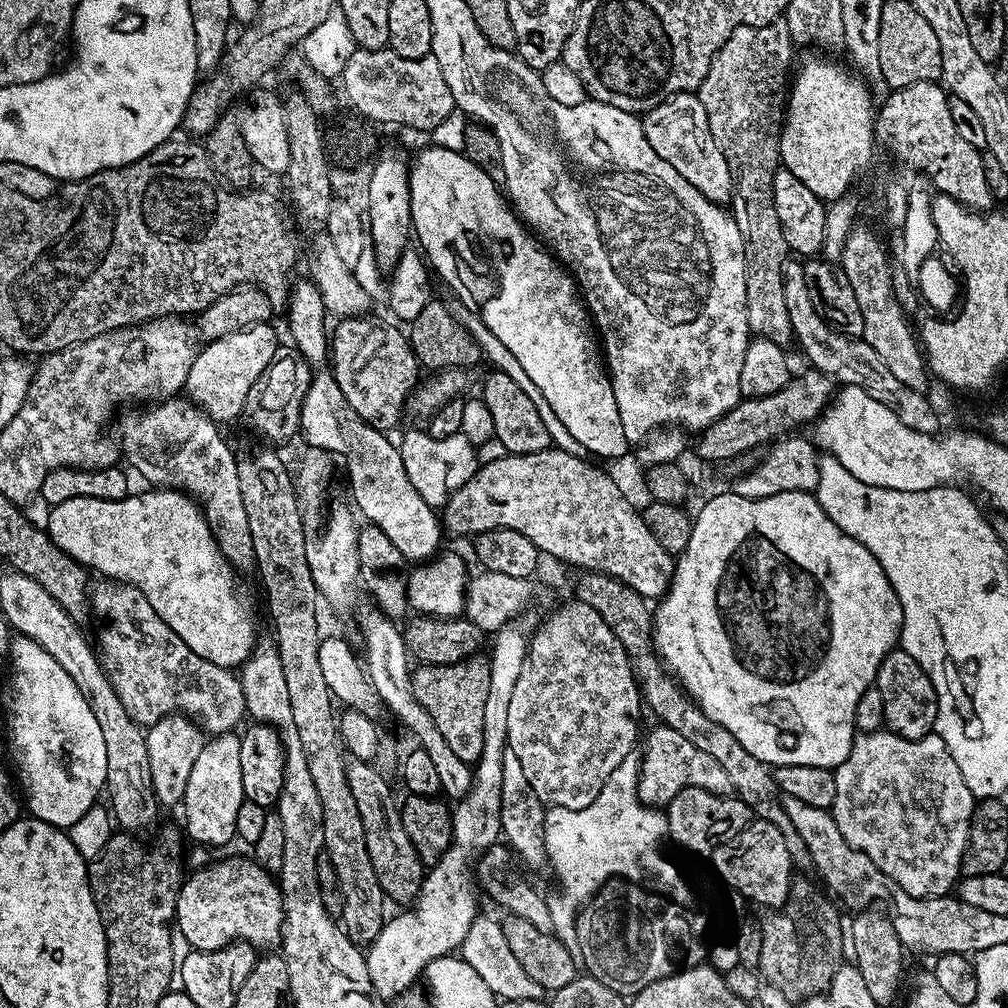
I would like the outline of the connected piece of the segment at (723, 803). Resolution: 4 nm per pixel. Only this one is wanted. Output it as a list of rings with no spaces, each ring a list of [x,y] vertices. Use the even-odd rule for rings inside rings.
[[[684,788],[675,794],[666,806],[666,815],[671,843],[673,840],[678,847],[704,858],[711,857],[712,851],[718,846],[731,844],[754,819],[750,806],[735,795],[724,797],[696,788]]]

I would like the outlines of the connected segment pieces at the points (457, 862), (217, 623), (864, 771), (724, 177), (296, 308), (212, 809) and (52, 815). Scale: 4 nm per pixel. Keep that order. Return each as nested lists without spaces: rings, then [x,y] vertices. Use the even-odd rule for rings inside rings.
[[[517,626],[501,628],[493,635],[494,646],[488,654],[490,689],[486,694],[485,717],[482,726],[482,754],[473,767],[472,786],[452,813],[452,844],[446,854],[429,867],[420,892],[414,902],[414,916],[389,917],[378,938],[367,947],[367,983],[377,999],[385,1002],[413,987],[424,968],[434,958],[457,951],[480,914],[474,863],[477,858],[497,843],[502,836],[501,790],[502,762],[507,750],[507,715],[516,681],[526,661],[528,634]]]
[[[175,490],[148,491],[152,492],[140,492],[137,496],[135,496],[135,494],[129,494],[121,498],[121,500],[70,498],[70,502],[53,504],[49,511],[52,513],[48,516],[46,531],[48,535],[52,537],[52,541],[59,546],[70,559],[77,560],[79,564],[84,565],[85,569],[91,570],[93,573],[95,573],[94,571],[104,572],[100,574],[117,582],[133,584],[138,590],[142,590],[142,594],[146,594],[150,598],[155,598],[157,601],[180,600],[180,624],[178,623],[178,631],[182,638],[182,642],[186,642],[191,648],[197,649],[200,656],[206,658],[206,662],[214,662],[214,666],[222,666],[223,668],[231,668],[233,670],[239,669],[244,661],[248,659],[248,655],[251,654],[253,648],[255,648],[258,633],[256,633],[255,618],[248,613],[247,606],[240,601],[240,592],[236,589],[237,573],[234,571],[232,565],[229,564],[225,556],[220,552],[220,547],[216,545],[216,537],[212,527],[208,525],[208,517],[202,511],[201,505],[197,503],[193,497]]]
[[[887,730],[861,732],[846,762],[834,769],[837,789],[830,809],[842,838],[854,850],[866,854],[882,874],[894,878],[911,896],[947,896],[961,879],[960,863],[968,845],[974,797],[962,770],[950,758],[946,742],[935,734],[907,740]]]
[[[680,92],[652,108],[642,119],[647,142],[664,162],[669,162],[708,201],[721,206],[731,201],[735,177],[709,129],[699,95]]]
[[[310,280],[297,281],[293,285],[287,316],[291,343],[303,354],[312,370],[311,384],[303,399],[300,415],[299,433],[306,440],[305,445],[344,460],[350,494],[357,508],[368,519],[365,521],[386,534],[405,561],[424,562],[431,559],[439,551],[440,540],[444,538],[441,519],[437,511],[414,490],[395,441],[365,422],[339,389],[330,363],[330,338],[326,326],[328,315],[321,292]]]
[[[235,732],[209,737],[190,770],[186,794],[182,801],[184,822],[197,845],[222,846],[236,836],[238,809],[245,800],[242,790],[241,740]]]
[[[17,635],[10,644],[10,661],[12,660],[12,693],[8,696],[8,734],[10,736],[10,748],[20,774],[20,780],[26,788],[26,806],[31,810],[29,812],[35,819],[52,824],[61,830],[71,828],[74,822],[78,822],[86,810],[92,808],[97,803],[97,796],[103,791],[107,785],[108,771],[106,770],[106,742],[102,742],[102,729],[98,727],[97,720],[94,719],[94,710],[90,710],[90,706],[86,706],[86,698],[82,698],[82,690],[78,690],[78,686],[74,686],[74,678],[70,678],[70,674],[66,674],[66,670],[62,670],[62,666],[58,666],[58,662],[54,662],[54,658],[50,658],[50,654],[46,654],[46,650],[42,650],[42,646],[38,646],[38,642],[34,642],[30,638]]]

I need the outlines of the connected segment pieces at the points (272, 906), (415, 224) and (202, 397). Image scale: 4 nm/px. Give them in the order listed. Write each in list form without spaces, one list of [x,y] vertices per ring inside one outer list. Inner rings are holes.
[[[232,856],[229,860],[212,862],[207,866],[197,867],[193,876],[183,881],[176,899],[175,927],[184,935],[189,949],[198,952],[213,952],[225,948],[228,944],[243,942],[257,950],[272,950],[281,943],[284,930],[284,903],[280,897],[280,885],[265,869],[256,864],[254,859],[243,860]]]
[[[427,147],[417,154],[416,161],[411,161],[408,185],[412,230],[415,239],[420,239],[424,247],[423,255],[431,271],[435,275],[437,272],[452,287],[453,294],[460,299],[463,307],[479,313],[490,332],[518,358],[522,370],[526,370],[527,377],[534,382],[534,386],[538,386],[553,414],[574,436],[575,441],[582,444],[585,453],[593,452],[608,460],[626,455],[630,452],[630,445],[622,430],[622,418],[618,418],[618,402],[614,402],[614,390],[602,355],[602,344],[595,331],[588,332],[590,320],[571,275],[561,267],[547,247],[538,243],[537,237],[510,207],[498,185],[470,158],[464,156],[463,152]]]
[[[268,322],[252,324],[248,328],[241,328],[239,332],[207,341],[203,345],[205,348],[197,351],[184,383],[187,399],[214,421],[232,420],[236,415],[239,417],[250,394],[250,386],[258,382],[262,370],[266,370],[276,353],[278,341],[272,326]]]

